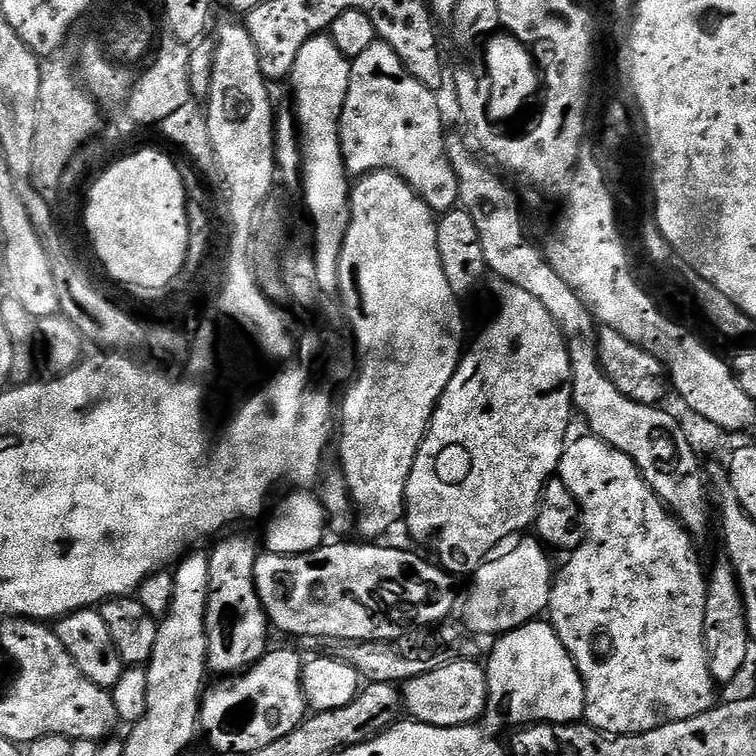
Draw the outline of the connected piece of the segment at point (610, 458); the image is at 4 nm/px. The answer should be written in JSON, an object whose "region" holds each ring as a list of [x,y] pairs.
{"region":[[[584,434],[581,440],[573,439],[564,449],[564,456],[560,459],[559,479],[564,481],[570,494],[580,504],[583,512],[584,540],[581,546],[567,557],[564,569],[559,569],[552,585],[552,593],[548,599],[547,619],[553,630],[558,634],[562,646],[570,654],[570,658],[580,671],[580,677],[584,683],[584,720],[592,728],[600,732],[607,732],[610,736],[633,736],[642,734],[654,726],[652,712],[656,718],[669,720],[685,720],[694,718],[703,712],[709,712],[717,703],[716,691],[718,685],[716,679],[710,674],[708,665],[708,651],[704,641],[704,627],[706,626],[706,594],[708,593],[708,577],[706,568],[700,565],[700,556],[696,553],[694,537],[671,512],[667,505],[660,500],[658,494],[644,481],[644,475],[640,467],[629,456],[622,454],[614,446],[610,446],[597,436]]]}

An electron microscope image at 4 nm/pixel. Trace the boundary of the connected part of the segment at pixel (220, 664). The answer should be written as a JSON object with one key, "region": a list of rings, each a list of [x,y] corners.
{"region":[[[227,536],[210,548],[210,590],[206,606],[208,667],[213,673],[220,672],[216,674],[224,678],[247,672],[270,648],[270,621],[264,612],[254,578],[258,549],[248,536]]]}

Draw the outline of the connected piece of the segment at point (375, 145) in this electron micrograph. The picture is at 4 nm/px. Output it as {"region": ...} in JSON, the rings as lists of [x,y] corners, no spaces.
{"region":[[[377,42],[351,61],[352,73],[346,94],[344,112],[340,116],[340,145],[344,151],[344,165],[352,174],[393,172],[419,194],[433,210],[443,214],[457,207],[460,199],[458,174],[448,156],[449,137],[444,137],[444,116],[440,113],[437,93],[406,70],[402,58],[389,44]]]}

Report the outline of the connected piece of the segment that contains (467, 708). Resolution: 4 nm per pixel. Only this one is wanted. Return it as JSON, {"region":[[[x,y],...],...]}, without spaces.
{"region":[[[452,658],[452,661],[441,663],[440,667],[434,670],[422,674],[422,678],[410,678],[409,680],[403,681],[402,684],[402,708],[405,713],[411,719],[415,720],[418,724],[428,724],[431,728],[457,728],[463,724],[475,724],[481,719],[488,711],[488,673],[483,663],[477,662],[472,658]]]}

